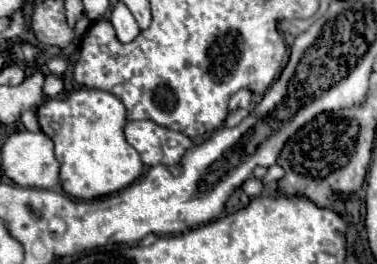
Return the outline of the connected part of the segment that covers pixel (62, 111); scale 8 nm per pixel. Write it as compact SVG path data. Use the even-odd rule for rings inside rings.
M81 88L65 100L47 100L37 108L37 116L41 130L55 142L55 156L61 158L61 186L71 198L103 198L127 188L143 174L139 152L123 136L125 108L113 94Z

